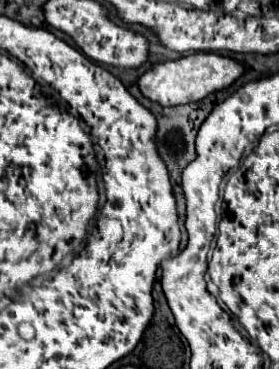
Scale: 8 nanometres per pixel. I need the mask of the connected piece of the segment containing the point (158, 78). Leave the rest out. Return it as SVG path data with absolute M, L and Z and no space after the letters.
M197 52L191 56L183 56L177 60L167 60L161 64L155 64L149 68L137 82L141 94L149 98L151 102L157 102L161 106L179 106L189 102L199 102L211 92L223 90L229 84L233 84L243 74L243 66L227 56L211 54L211 52Z

